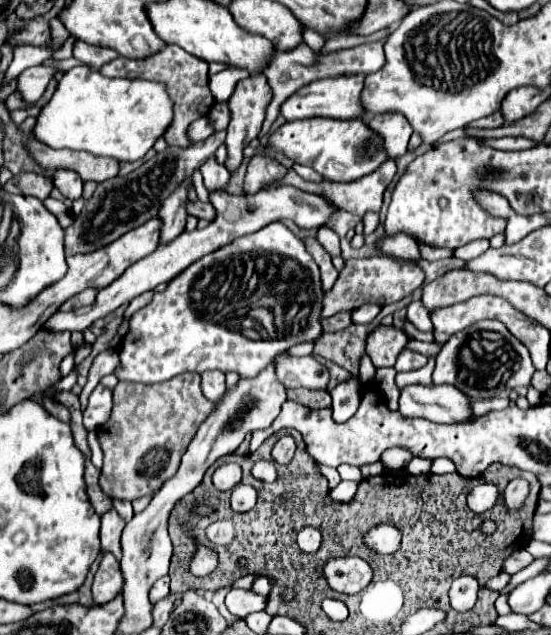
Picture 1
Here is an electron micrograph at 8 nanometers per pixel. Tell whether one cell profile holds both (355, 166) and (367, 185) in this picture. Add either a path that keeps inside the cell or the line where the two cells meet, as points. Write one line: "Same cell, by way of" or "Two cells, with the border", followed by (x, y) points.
Two cells, with the border (323, 179), (337, 183), (353, 182), (363, 175), (371, 174), (380, 167), (382, 162), (388, 159)

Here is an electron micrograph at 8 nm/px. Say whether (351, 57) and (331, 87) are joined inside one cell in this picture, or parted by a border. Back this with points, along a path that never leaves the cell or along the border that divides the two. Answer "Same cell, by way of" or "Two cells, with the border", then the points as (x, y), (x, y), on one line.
Two cells, with the border (280, 116), (280, 108), (284, 100), (289, 98), (289, 95), (294, 94), (297, 89), (310, 82), (326, 78), (337, 78), (341, 75), (365, 75)

